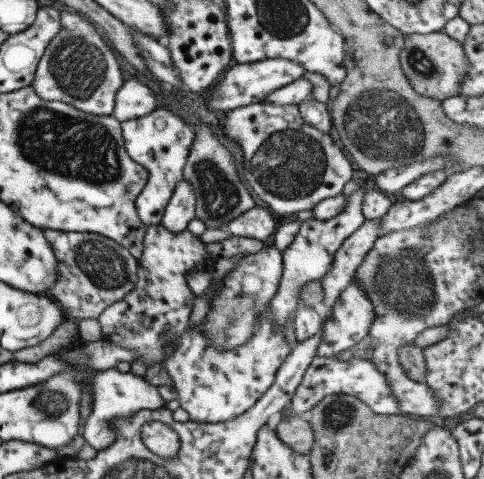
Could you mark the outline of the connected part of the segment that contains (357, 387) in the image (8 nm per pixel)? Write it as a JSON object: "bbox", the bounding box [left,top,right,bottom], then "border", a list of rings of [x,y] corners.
{"bbox":[279,353,399,421],"border":[[[315,353],[309,367],[305,369],[303,379],[299,381],[289,405],[279,411],[281,421],[287,417],[287,413],[289,413],[289,417],[309,415],[309,411],[327,395],[357,397],[361,403],[365,403],[377,415],[397,415],[399,413],[399,405],[395,403],[395,397],[391,395],[391,389],[389,389],[385,377],[375,369],[375,365],[371,361],[355,359],[355,357],[351,357],[349,361],[339,361],[335,355],[317,355]]]}

